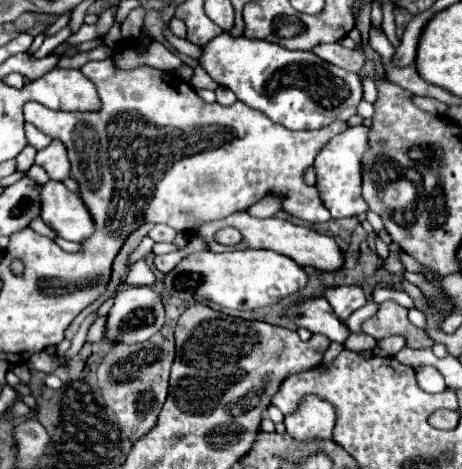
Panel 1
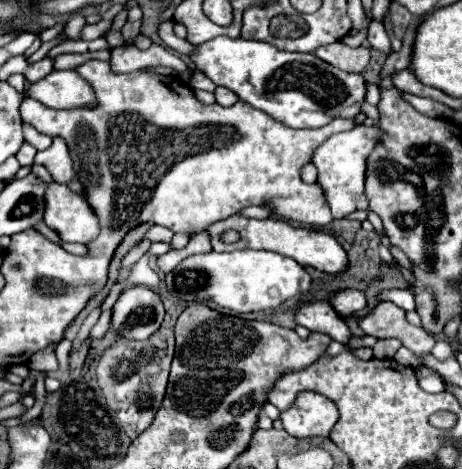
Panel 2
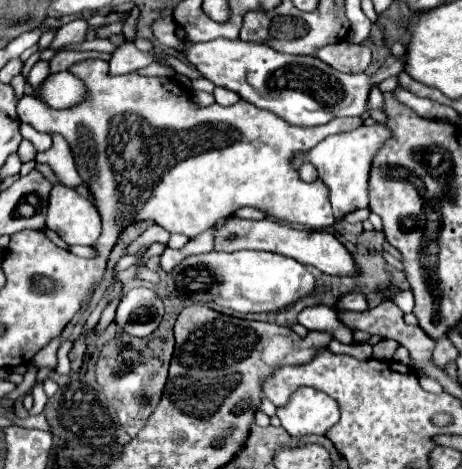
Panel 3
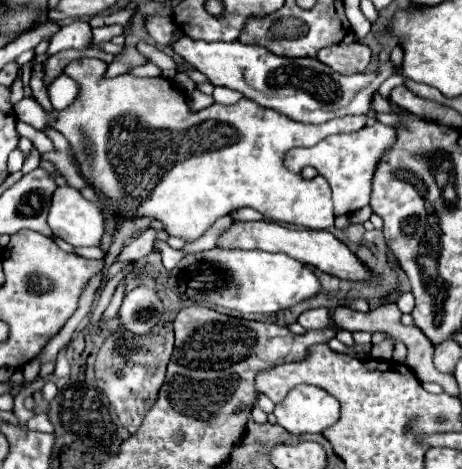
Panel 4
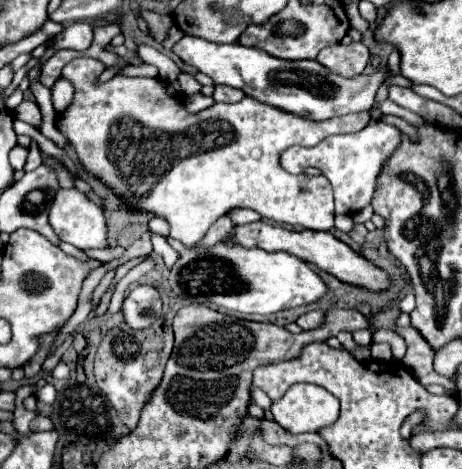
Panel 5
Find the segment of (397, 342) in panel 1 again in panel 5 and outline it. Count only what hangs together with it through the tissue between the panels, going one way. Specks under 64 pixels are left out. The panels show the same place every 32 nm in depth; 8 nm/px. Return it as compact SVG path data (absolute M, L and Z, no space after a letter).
M372 344L370 354L374 360L384 360L384 362L388 362L392 358L392 350L388 344Z

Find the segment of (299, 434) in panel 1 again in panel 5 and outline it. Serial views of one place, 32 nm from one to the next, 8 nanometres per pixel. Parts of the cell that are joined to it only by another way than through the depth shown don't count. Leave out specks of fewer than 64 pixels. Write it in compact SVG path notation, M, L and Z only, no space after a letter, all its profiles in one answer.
M294 384L284 398L272 404L274 420L292 434L318 432L338 420L338 400L314 384Z

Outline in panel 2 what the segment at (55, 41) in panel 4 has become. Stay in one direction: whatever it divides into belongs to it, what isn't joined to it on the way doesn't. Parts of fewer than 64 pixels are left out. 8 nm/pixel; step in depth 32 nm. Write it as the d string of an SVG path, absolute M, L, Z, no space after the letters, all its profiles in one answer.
M85 7L70 16L70 20L68 20L66 28L64 28L64 32L66 32L66 38L68 38L68 40L76 40L76 38L80 36L82 26L86 24L86 20L84 20L84 16L82 15L82 11L84 9Z

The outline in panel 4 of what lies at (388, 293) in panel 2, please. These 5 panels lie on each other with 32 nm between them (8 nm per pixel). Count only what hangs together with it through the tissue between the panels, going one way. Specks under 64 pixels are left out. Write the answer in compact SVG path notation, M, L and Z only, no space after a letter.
M412 292L402 294L397 301L397 306L402 313L410 314L415 306L415 298Z

